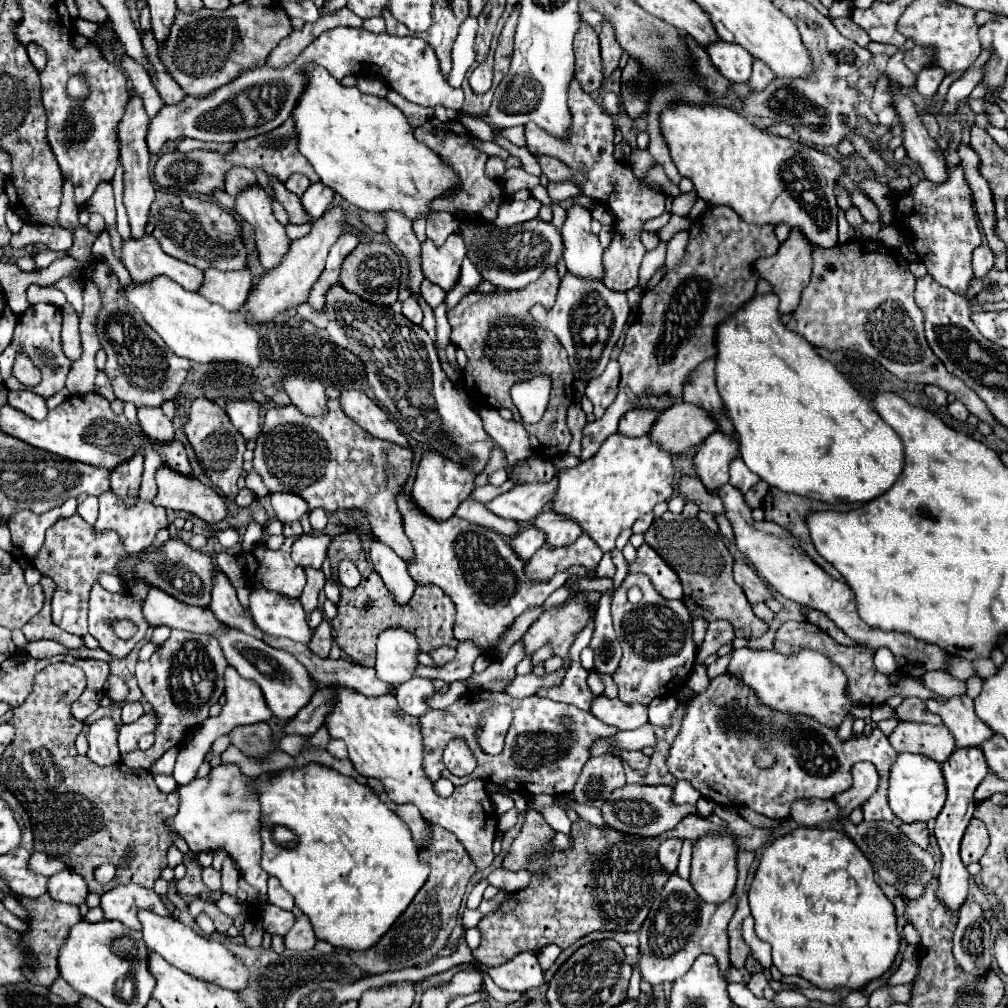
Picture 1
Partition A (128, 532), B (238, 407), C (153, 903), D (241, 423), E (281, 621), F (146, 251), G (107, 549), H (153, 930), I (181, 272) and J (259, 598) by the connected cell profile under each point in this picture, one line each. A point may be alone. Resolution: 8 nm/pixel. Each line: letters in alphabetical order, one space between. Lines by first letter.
A
B D
C
E J
F I
G
H

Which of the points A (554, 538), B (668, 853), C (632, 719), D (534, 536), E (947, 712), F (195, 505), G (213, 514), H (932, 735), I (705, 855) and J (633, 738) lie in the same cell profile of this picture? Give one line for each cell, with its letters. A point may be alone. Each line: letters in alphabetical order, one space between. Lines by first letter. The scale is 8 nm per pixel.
A
B
C
D
E
F G
H
I
J

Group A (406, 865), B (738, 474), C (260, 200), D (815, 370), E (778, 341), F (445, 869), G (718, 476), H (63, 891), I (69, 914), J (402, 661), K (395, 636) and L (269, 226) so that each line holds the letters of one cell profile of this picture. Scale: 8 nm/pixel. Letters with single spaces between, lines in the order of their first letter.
A
B
C L
D E
F
G
H
I
J K

